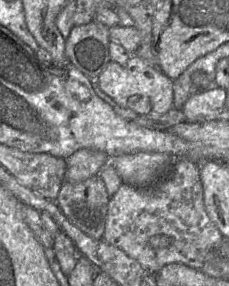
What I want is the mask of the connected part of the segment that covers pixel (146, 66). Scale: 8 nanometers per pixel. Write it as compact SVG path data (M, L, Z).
M132 55L124 65L110 61L97 78L97 84L118 105L136 112L139 116L164 114L174 108L174 81L137 55Z

